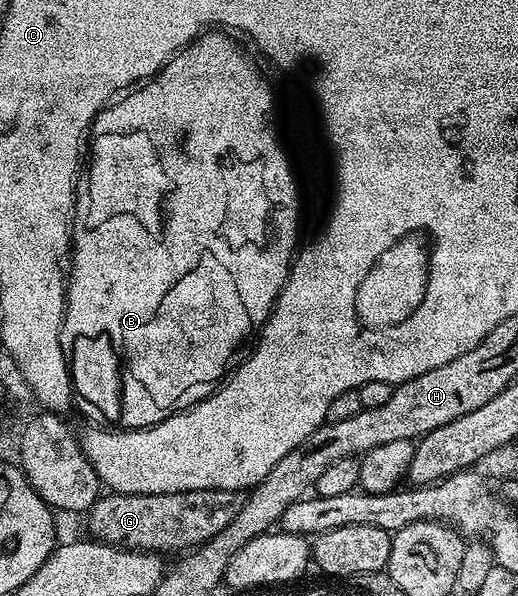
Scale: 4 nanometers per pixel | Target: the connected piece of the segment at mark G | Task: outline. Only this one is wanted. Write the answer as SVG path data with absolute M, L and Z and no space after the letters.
M187 490L175 494L102 495L87 513L89 528L103 544L131 548L143 552L184 553L207 543L223 526L227 526L243 510L245 492L231 490Z

